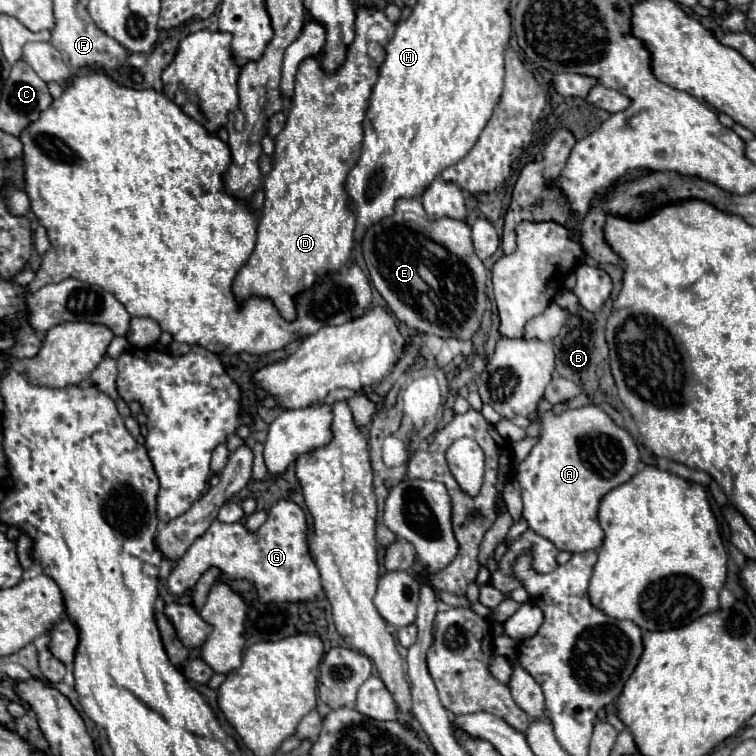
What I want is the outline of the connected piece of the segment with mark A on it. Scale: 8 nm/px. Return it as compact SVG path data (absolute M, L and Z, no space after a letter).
M585 405L579 409L563 411L561 415L549 411L541 419L541 441L531 449L529 457L515 467L515 477L521 485L523 517L537 535L549 539L559 551L595 551L603 545L605 537L597 521L599 501L611 489L627 483L627 479L631 479L637 473L637 465L639 455L635 441L623 427L615 425L615 421L601 407Z

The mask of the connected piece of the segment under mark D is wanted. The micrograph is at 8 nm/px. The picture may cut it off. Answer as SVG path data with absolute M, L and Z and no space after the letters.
M359 7L355 17L355 39L347 47L347 57L337 71L323 71L321 53L311 55L301 63L295 77L295 93L291 97L287 127L275 139L273 171L265 177L263 183L265 203L261 207L257 243L251 259L241 267L233 283L237 299L247 299L251 295L269 297L279 313L291 321L295 319L295 295L303 291L303 287L311 287L311 283L315 283L319 275L325 275L327 271L339 271L339 267L347 263L353 247L357 215L351 209L351 197L345 191L345 181L361 155L363 115L367 113L371 87L375 87L379 67L385 59L385 45L394 32L395 23L391 23L383 11Z

